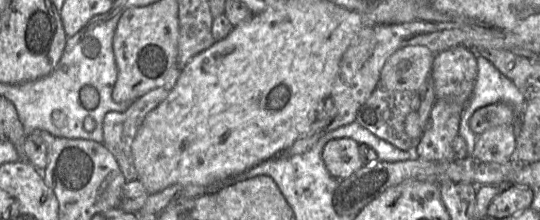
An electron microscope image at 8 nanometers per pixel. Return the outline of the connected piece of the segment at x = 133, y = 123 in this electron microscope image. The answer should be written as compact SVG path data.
M177 64L173 66L161 86L149 91L144 96L131 102L128 109L126 109L124 112L108 112L104 116L103 145L109 150L109 152L111 152L111 154L116 159L126 181L137 180L137 172L135 169L133 155L131 151L132 142L146 115L168 96L170 91L176 84L180 72L180 65Z

